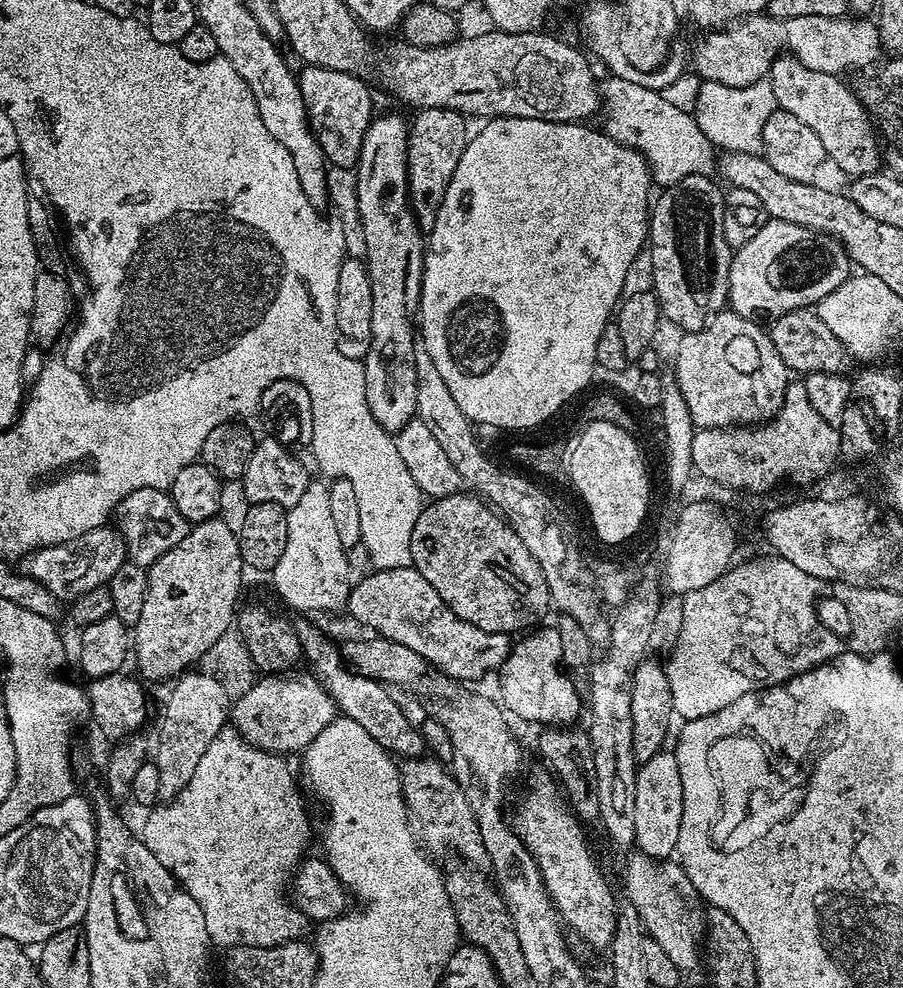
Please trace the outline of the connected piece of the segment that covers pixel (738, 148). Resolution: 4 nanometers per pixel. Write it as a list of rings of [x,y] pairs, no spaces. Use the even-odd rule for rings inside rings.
[[[768,78],[742,87],[730,87],[706,80],[702,81],[699,88],[692,113],[699,129],[706,134],[713,147],[727,153],[744,152],[757,155],[762,149],[760,136],[763,126],[777,108],[773,84]]]

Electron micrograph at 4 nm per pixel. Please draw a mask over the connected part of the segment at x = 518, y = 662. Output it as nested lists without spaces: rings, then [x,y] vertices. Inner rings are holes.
[[[543,625],[523,635],[517,645],[511,647],[503,666],[498,670],[500,676],[500,702],[501,705],[513,714],[526,721],[540,724],[539,726],[568,726],[575,723],[580,712],[582,697],[576,691],[569,675],[560,667],[563,658],[560,632],[555,625]]]

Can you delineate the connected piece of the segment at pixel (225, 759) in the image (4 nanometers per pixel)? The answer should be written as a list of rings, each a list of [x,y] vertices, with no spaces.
[[[225,726],[214,738],[214,742],[210,742],[210,746],[206,746],[206,754],[202,754],[202,762],[198,762],[198,770],[194,770],[194,776],[190,778],[190,782],[186,782],[184,789],[177,796],[173,796],[167,802],[153,807],[147,813],[147,816],[149,815],[148,821],[144,824],[144,832],[142,831],[144,845],[148,847],[150,854],[154,854],[154,858],[158,858],[158,862],[162,862],[162,866],[166,866],[166,870],[172,872],[176,881],[188,891],[190,898],[194,898],[194,902],[198,902],[198,906],[202,906],[202,914],[206,918],[208,939],[215,947],[217,944],[218,947],[224,948],[223,950],[278,946],[286,943],[290,938],[299,937],[301,935],[300,931],[306,926],[309,927],[310,924],[308,917],[300,911],[299,907],[290,903],[289,893],[288,896],[284,893],[287,888],[289,891],[296,869],[300,867],[309,851],[309,849],[307,850],[308,835],[312,832],[311,826],[308,825],[308,812],[304,809],[303,802],[300,801],[299,790],[296,789],[296,780],[292,777],[292,772],[288,769],[288,764],[284,760],[287,759],[283,755],[265,752],[264,749],[256,748],[248,743],[236,731],[235,727]]]

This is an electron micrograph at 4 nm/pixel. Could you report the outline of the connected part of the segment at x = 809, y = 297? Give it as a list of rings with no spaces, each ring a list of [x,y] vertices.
[[[769,218],[762,230],[758,230],[758,234],[754,234],[750,242],[746,242],[746,246],[735,249],[730,266],[728,304],[731,311],[737,312],[742,318],[757,322],[773,322],[788,311],[812,308],[820,299],[838,290],[850,277],[848,268],[850,269],[848,251],[834,237],[815,232],[806,226],[798,226],[794,222]]]

